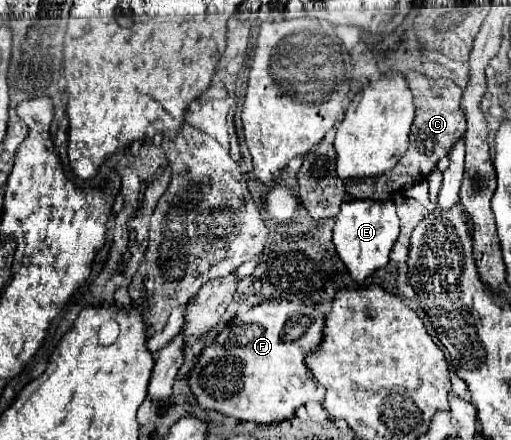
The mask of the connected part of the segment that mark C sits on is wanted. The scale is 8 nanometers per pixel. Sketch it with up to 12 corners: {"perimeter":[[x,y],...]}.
{"perimeter":[[409,73],[415,121],[391,173],[343,181],[389,199],[425,181],[465,133],[461,87]]}

